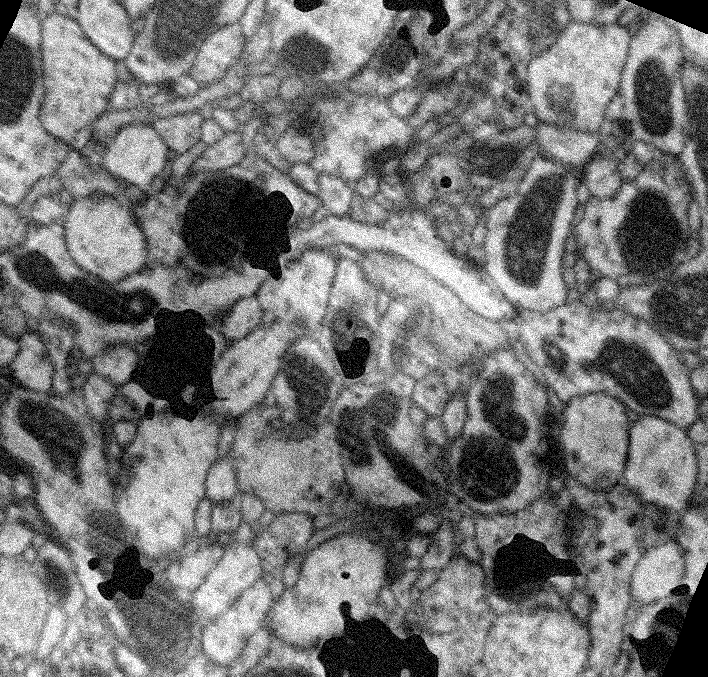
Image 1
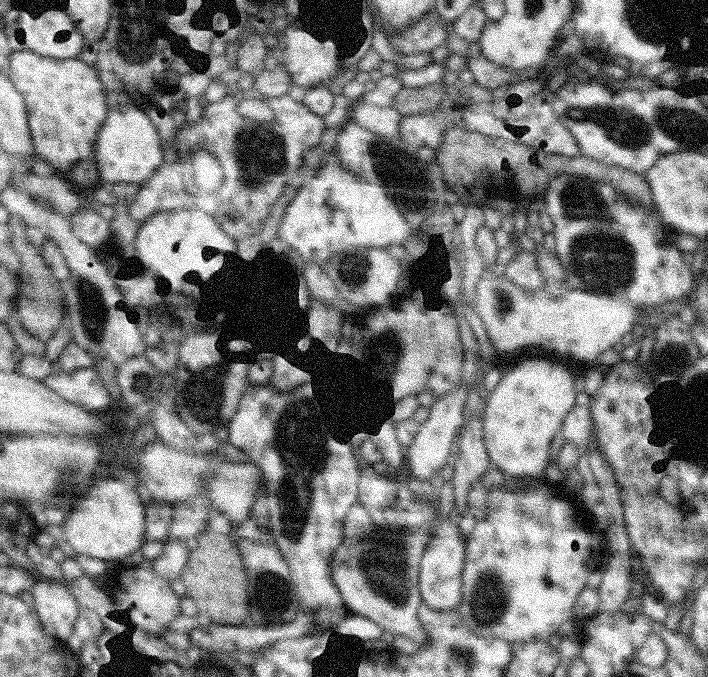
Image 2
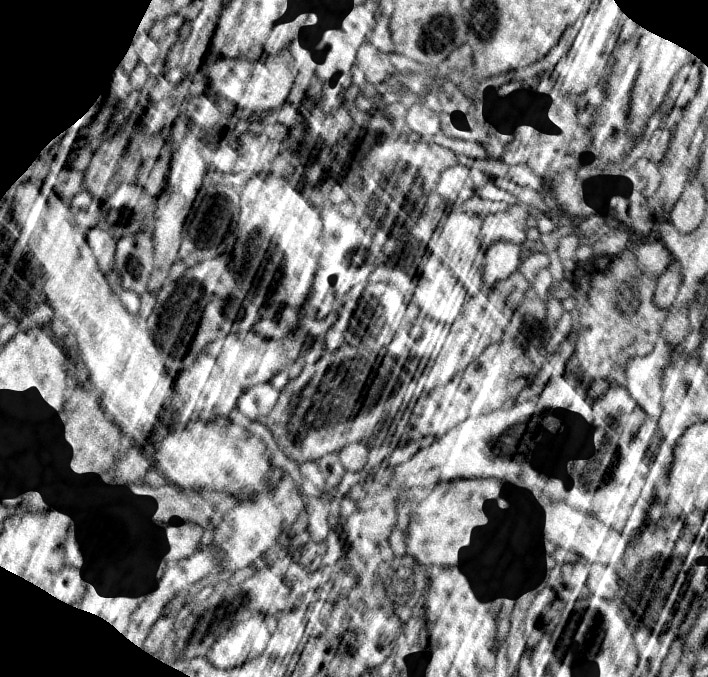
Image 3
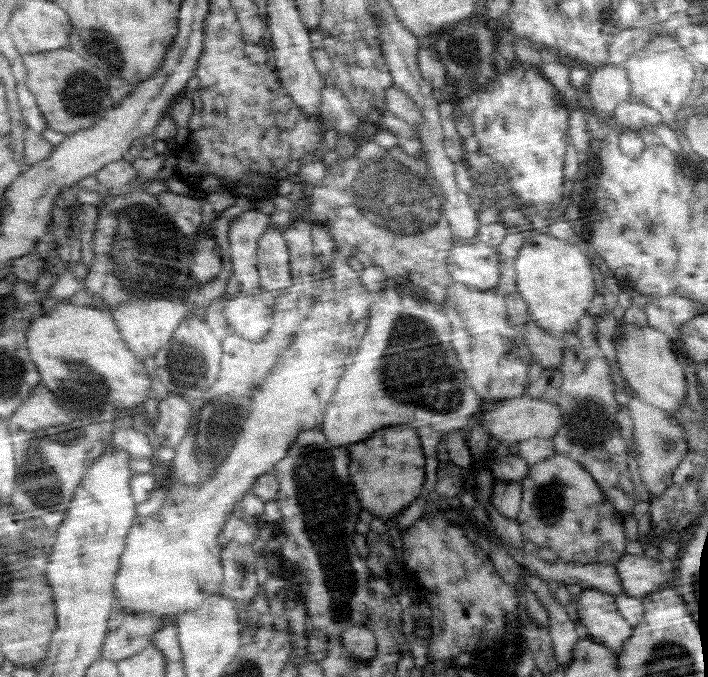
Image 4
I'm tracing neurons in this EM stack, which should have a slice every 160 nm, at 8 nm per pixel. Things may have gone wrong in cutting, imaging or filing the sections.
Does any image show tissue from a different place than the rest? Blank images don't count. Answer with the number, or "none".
none

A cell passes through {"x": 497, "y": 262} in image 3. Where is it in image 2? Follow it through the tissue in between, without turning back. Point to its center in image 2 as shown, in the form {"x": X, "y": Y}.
{"x": 385, "y": 121}

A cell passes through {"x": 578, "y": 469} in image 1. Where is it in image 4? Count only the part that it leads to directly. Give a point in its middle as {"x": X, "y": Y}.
{"x": 554, "y": 277}

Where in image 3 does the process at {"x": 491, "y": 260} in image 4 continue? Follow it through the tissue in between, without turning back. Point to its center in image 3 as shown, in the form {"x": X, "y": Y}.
{"x": 645, "y": 374}

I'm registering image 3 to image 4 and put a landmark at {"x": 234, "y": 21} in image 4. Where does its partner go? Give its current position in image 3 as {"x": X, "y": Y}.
{"x": 600, "y": 62}

